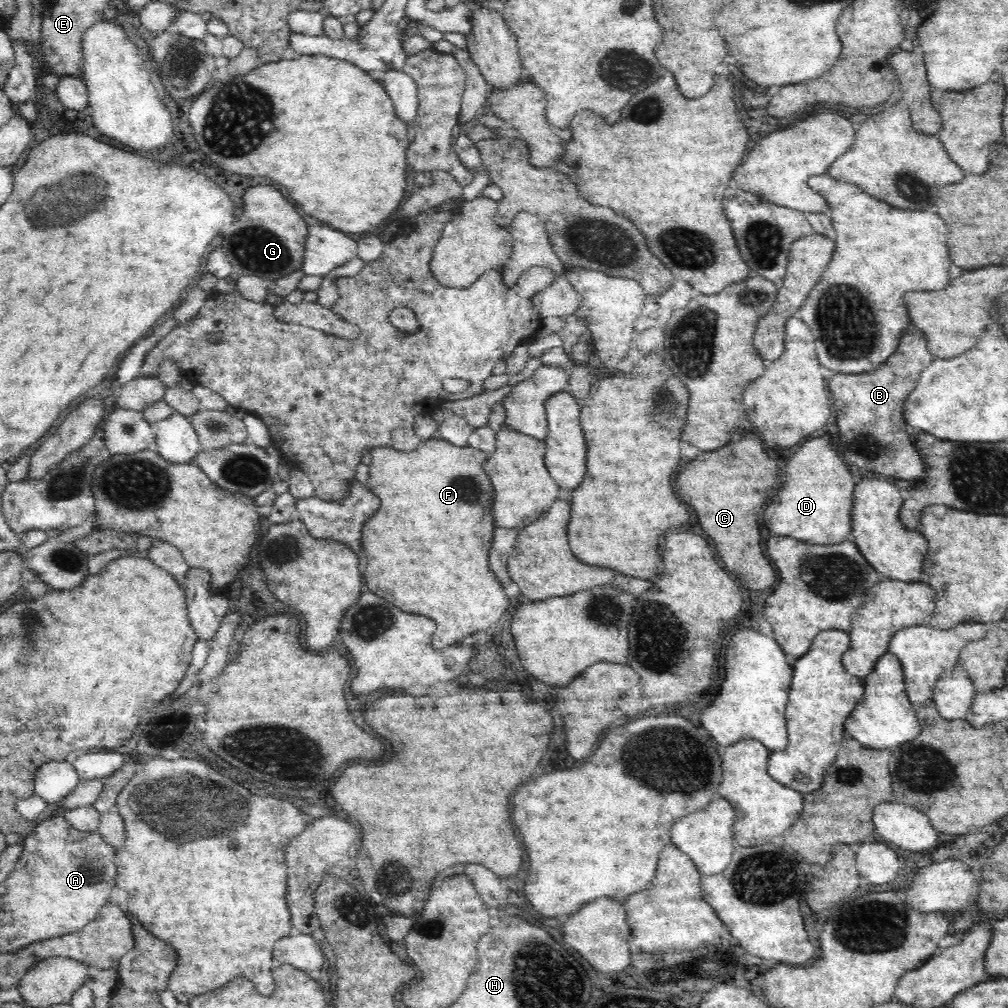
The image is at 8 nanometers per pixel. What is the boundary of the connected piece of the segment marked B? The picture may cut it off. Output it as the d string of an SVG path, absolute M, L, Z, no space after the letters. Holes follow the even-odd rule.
M920 330L906 334L888 360L872 372L836 373L830 380L834 408L840 428L840 454L862 470L900 480L916 480L924 474L924 462L912 444L904 422L904 400L916 388L920 372L930 366L932 354ZM862 450L862 452L854 452ZM888 466L888 468L886 468Z

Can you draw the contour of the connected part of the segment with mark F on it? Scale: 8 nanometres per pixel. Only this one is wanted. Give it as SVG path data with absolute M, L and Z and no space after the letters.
M428 439L414 450L396 450L390 446L376 446L370 450L367 487L382 500L380 510L364 524L362 548L366 554L364 580L370 590L390 604L422 614L436 624L432 646L436 650L459 643L464 636L474 635L496 624L506 612L510 598L504 594L502 584L492 574L488 556L494 534L494 488L482 470L489 454L472 446L456 446L447 440Z

